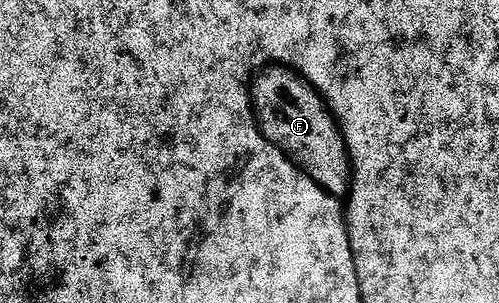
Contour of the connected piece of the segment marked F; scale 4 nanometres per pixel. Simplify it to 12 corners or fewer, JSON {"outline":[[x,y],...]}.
{"outline":[[300,72],[251,80],[257,127],[322,190],[351,180],[328,104]]}

